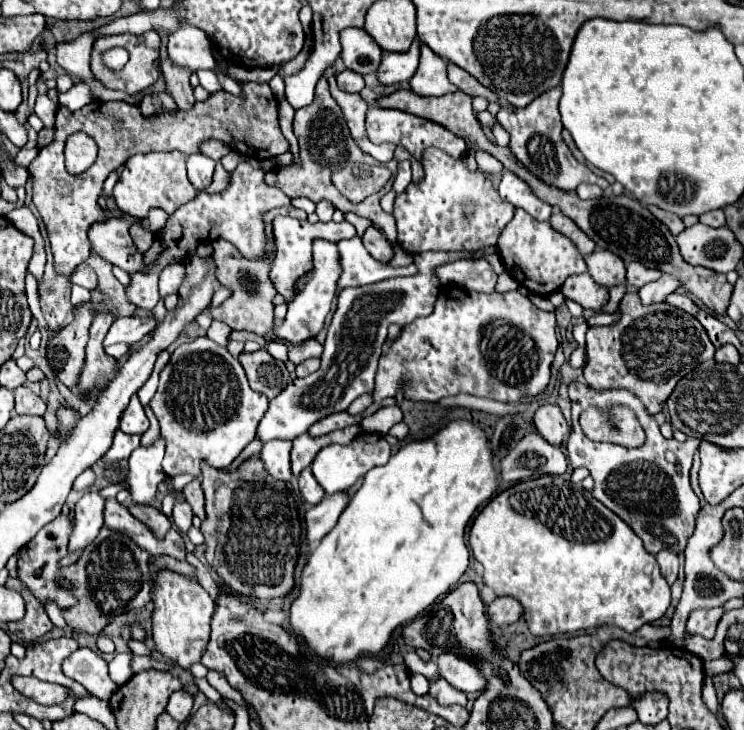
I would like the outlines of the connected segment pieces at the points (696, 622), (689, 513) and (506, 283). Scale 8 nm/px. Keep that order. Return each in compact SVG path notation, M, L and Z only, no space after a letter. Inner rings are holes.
M723 608L693 610L687 621L686 631L691 636L703 636L703 638L711 640L715 636L715 630L717 630L717 624L719 624L723 612L725 612Z
M571 382L569 400L573 414L573 432L567 440L567 456L573 468L577 466L589 468L595 480L595 486L591 490L593 496L609 510L613 510L625 524L629 524L629 528L645 542L647 552L657 554L661 550L671 550L675 554L681 554L685 550L689 536L693 534L695 516L699 512L699 498L693 492L689 480L689 472L693 466L693 452L699 448L699 440L689 438L687 442L677 442L675 438L671 440L663 438L655 418L645 410L643 402L629 390L595 390L587 384ZM615 404L625 404L637 414L647 434L643 446L629 450L619 444L593 442L581 432L579 414L585 408L597 406L601 410L607 410Z
M503 272L497 280L495 292L509 292L509 290L517 290L517 288L519 288L517 280L513 280L513 276L509 276L509 272Z

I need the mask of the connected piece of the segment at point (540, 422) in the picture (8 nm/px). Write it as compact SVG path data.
M555 404L539 406L533 416L533 424L537 432L553 446L563 446L565 436L571 432L569 424L563 418L563 412Z

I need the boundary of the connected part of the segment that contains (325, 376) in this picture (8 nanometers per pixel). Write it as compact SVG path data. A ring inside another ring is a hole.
M423 252L415 256L419 268L417 276L393 278L371 286L341 290L337 312L333 316L327 340L323 344L325 350L321 356L321 368L307 378L293 380L277 398L269 402L269 410L263 416L257 430L261 442L277 438L295 440L299 434L307 432L309 426L313 426L317 420L347 410L349 404L361 392L371 390L377 360L381 356L381 346L383 338L387 338L389 324L405 326L419 316L429 316L429 312L433 312L433 304L441 288L435 276L435 268L439 264L467 256L469 252Z

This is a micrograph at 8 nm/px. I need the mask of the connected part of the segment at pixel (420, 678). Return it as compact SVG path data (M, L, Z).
M412 674L410 678L411 690L419 695L425 695L429 691L429 681L421 674Z

